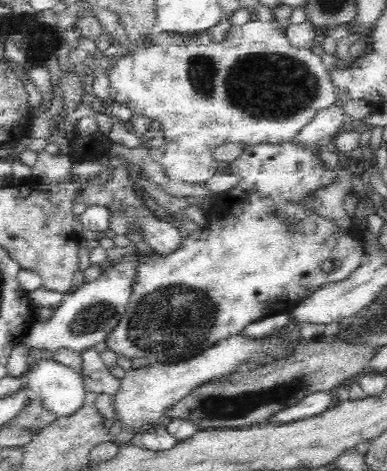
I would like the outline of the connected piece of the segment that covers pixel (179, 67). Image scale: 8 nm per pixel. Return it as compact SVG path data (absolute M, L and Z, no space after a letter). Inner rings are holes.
M249 21L243 26L232 25L231 30L227 32L227 38L223 42L211 44L150 44L139 46L130 50L130 53L117 61L113 67L107 70L107 78L109 78L109 96L112 102L117 101L119 104L127 105L127 108L133 110L136 117L145 116L148 120L155 119L160 122L160 130L164 138L164 144L157 149L148 150L153 160L163 165L165 174L173 180L181 180L181 182L189 182L189 184L205 185L205 182L211 178L216 172L217 162L213 160L213 150L225 143L239 143L245 146L255 144L283 144L293 141L297 132L304 126L307 126L311 119L321 109L329 108L331 105L339 103L338 95L334 84L331 82L327 68L323 65L321 57L316 55L312 49L295 48L284 34L275 24L263 21Z

